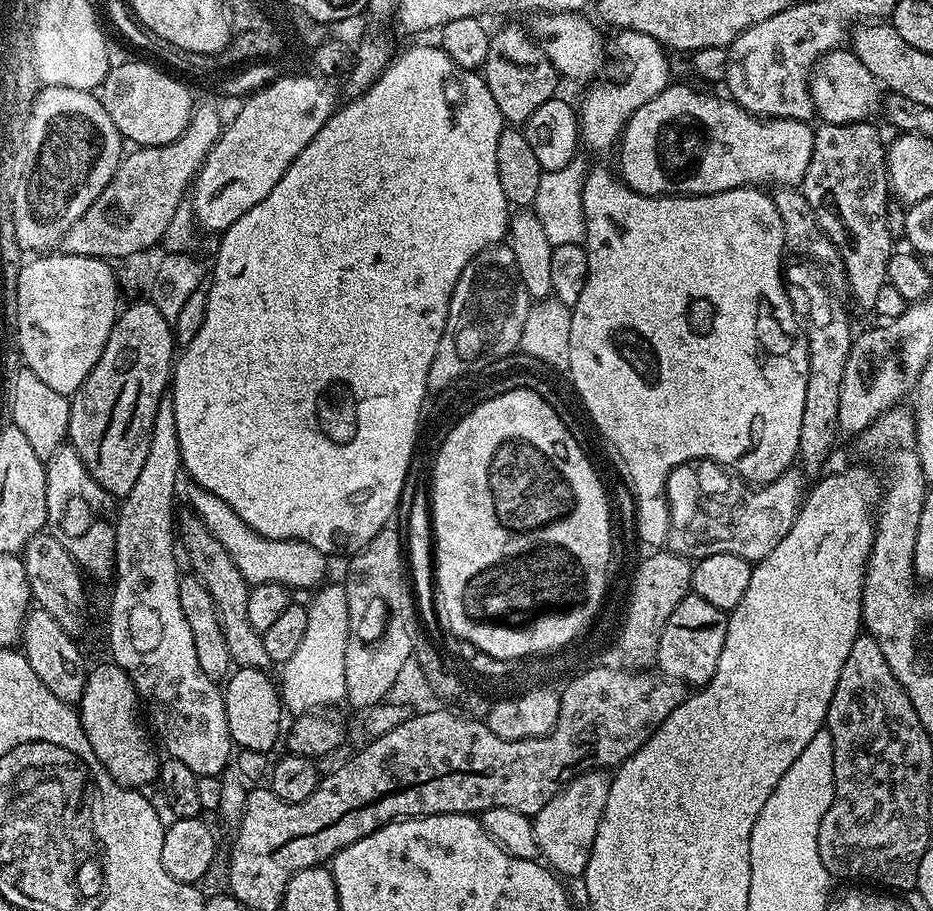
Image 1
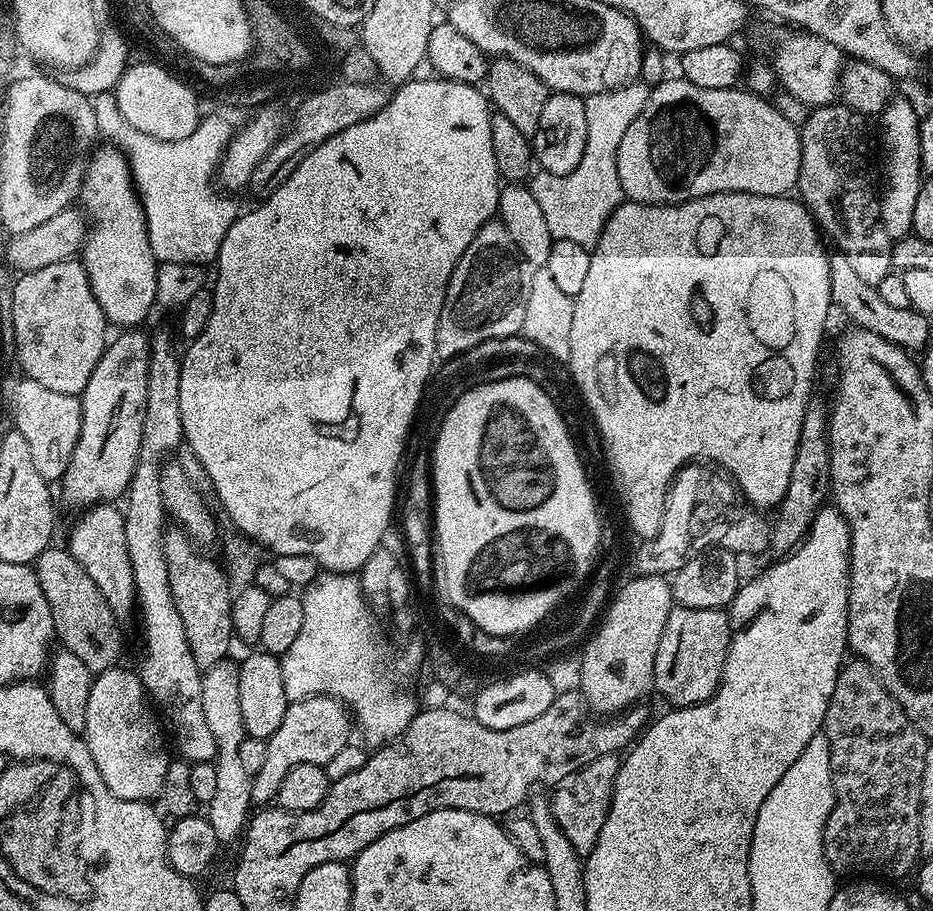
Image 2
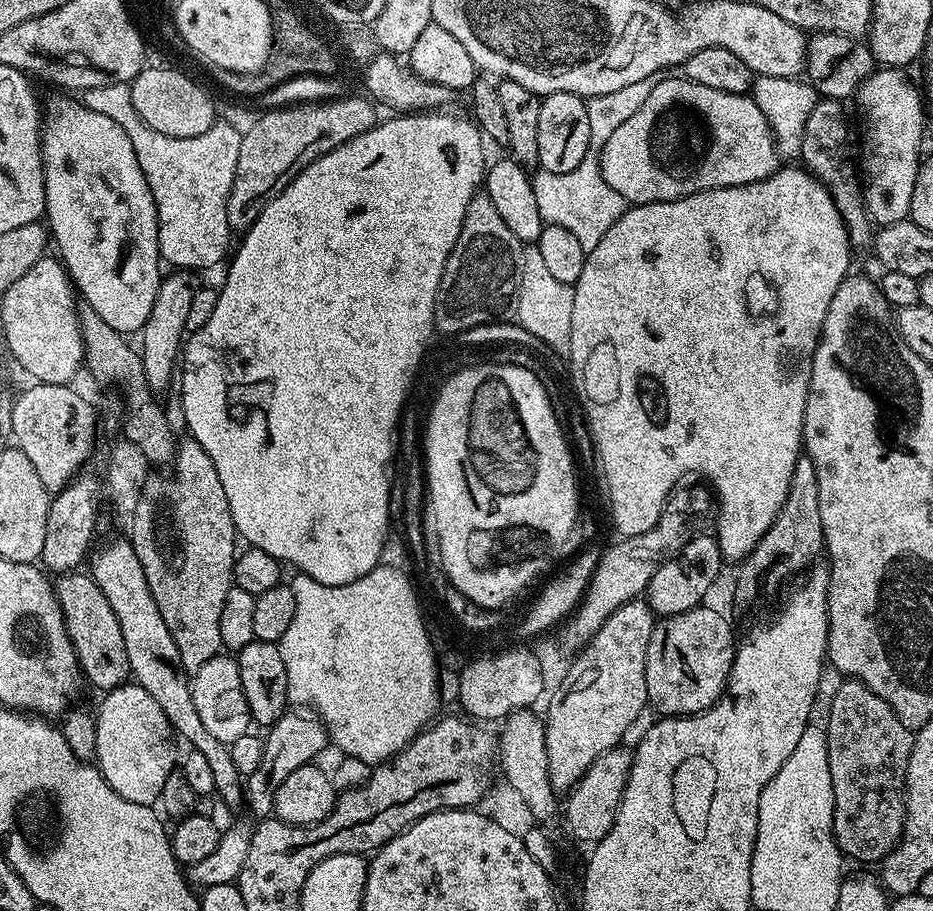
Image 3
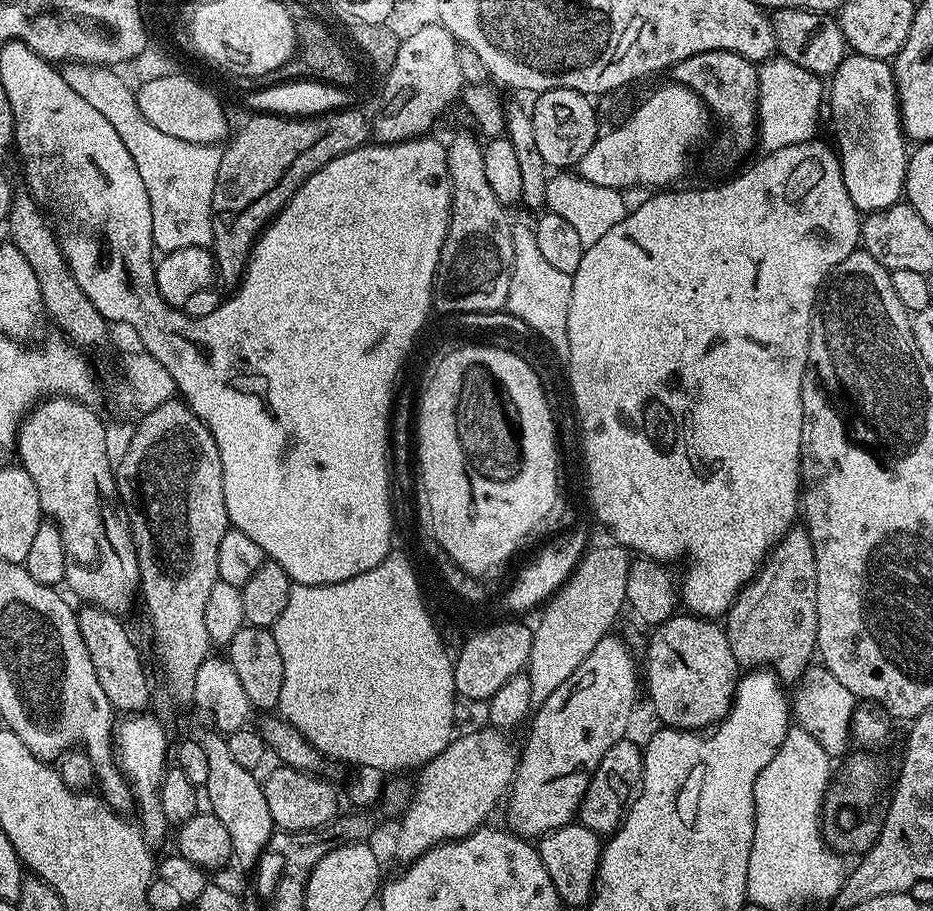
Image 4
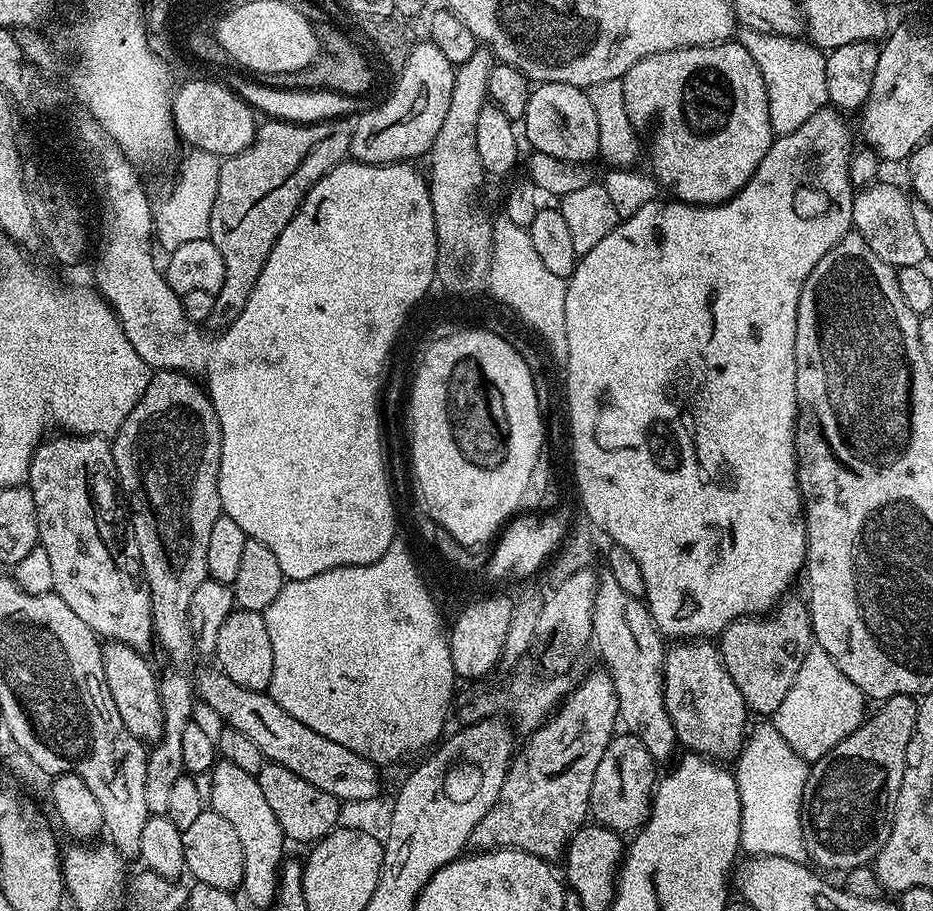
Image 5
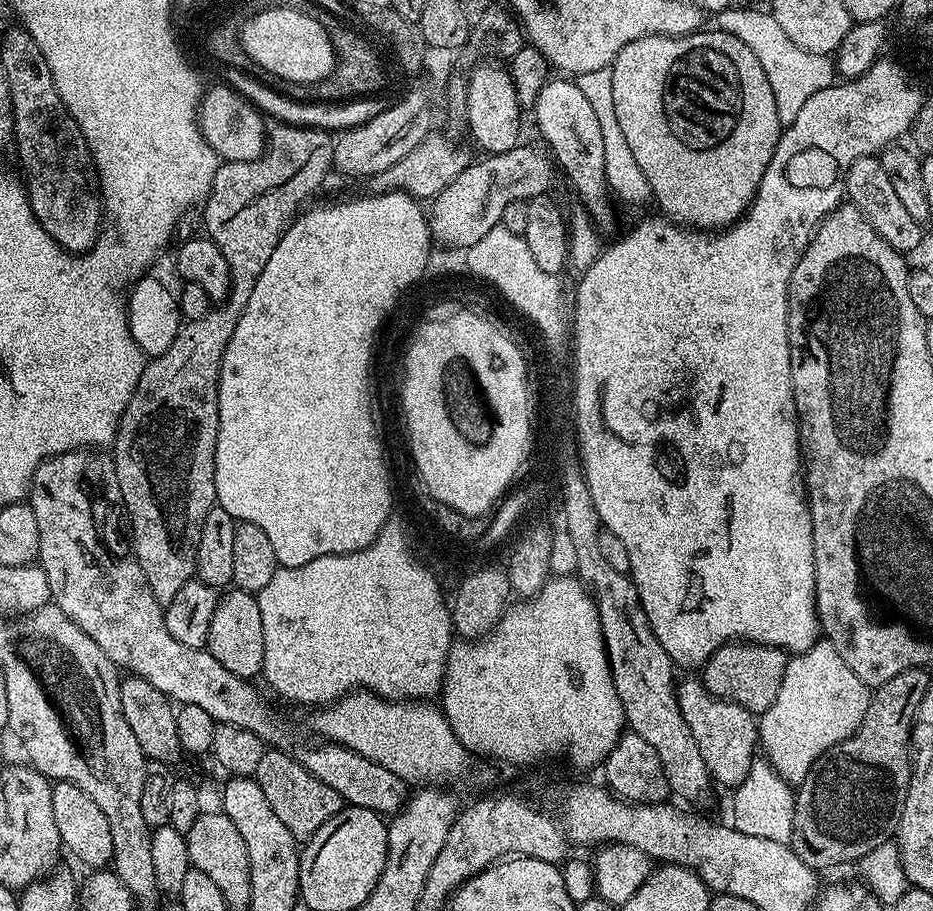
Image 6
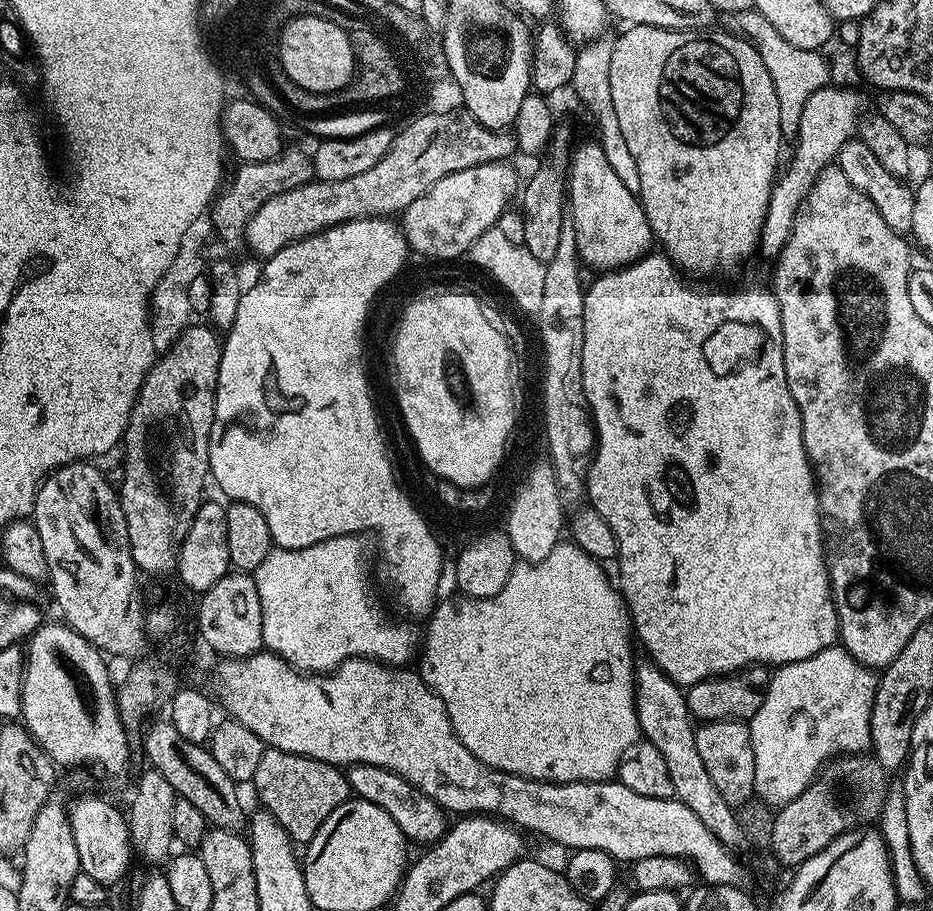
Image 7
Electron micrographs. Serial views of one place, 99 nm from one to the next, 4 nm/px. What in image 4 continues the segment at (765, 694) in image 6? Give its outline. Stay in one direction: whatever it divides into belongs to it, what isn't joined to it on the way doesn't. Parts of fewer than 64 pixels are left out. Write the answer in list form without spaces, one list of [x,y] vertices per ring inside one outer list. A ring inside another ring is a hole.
[[[793,526],[789,528],[788,533],[780,540],[768,554],[767,560],[760,565],[759,572],[741,588],[736,600],[732,603],[732,607],[728,609],[722,620],[722,627],[726,638],[730,642],[730,654],[734,654],[737,665],[744,670],[764,670],[771,669],[776,673],[776,677],[785,685],[792,686],[799,681],[800,677],[808,671],[813,663],[814,657],[817,655],[818,649],[816,646],[816,635],[818,634],[818,610],[816,609],[816,591],[818,590],[818,566],[814,562],[814,550],[810,542],[810,534],[808,529],[803,526]]]

